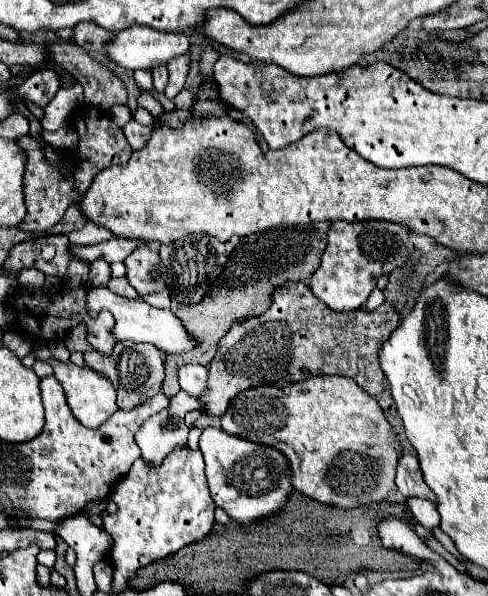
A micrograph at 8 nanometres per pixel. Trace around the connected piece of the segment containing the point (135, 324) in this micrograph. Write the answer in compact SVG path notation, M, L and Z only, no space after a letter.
M86 287L86 311L88 315L96 315L102 309L110 311L116 319L112 333L116 335L118 341L124 339L132 339L132 341L142 341L142 343L152 343L156 345L160 351L166 353L180 353L180 351L190 351L196 343L194 339L188 337L182 321L170 311L170 309L158 309L148 305L142 299L124 299L116 293L112 293L108 287Z

